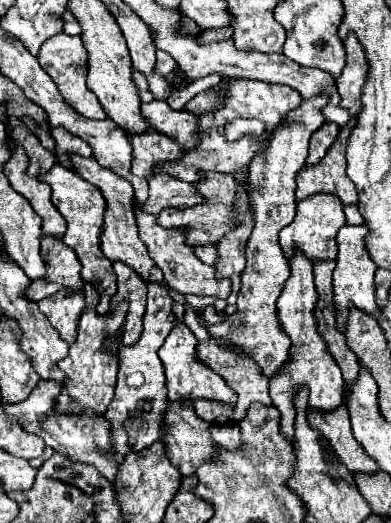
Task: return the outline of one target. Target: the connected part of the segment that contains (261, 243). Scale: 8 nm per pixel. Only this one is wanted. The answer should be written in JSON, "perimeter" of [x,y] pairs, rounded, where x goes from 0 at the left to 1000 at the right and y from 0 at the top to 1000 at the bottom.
{"perimeter":[[[834,182],[777,189],[762,208],[737,216],[737,231],[716,239],[691,262],[685,285],[660,293],[634,327],[634,350],[645,361],[645,419],[650,438],[629,472],[629,514],[619,522],[619,553],[604,576],[604,598],[588,602],[573,618],[529,623],[529,633],[547,648],[573,648],[604,663],[614,679],[645,683],[680,721],[696,721],[737,686],[742,652],[716,629],[716,614],[706,606],[706,576],[726,553],[731,533],[742,530],[737,499],[716,476],[711,446],[721,434],[752,423],[757,407],[757,331],[777,319],[788,300],[788,266],[793,258],[829,235],[818,208],[839,193]]]}

